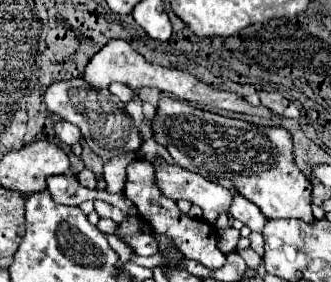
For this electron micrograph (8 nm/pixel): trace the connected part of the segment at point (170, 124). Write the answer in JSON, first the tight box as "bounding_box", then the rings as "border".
{"bounding_box":[153,97,315,223],"border":[[[163,97],[157,107],[157,115],[153,119],[153,131],[157,141],[167,147],[173,161],[185,169],[193,169],[193,173],[201,173],[201,177],[209,181],[217,181],[221,187],[235,189],[249,201],[253,201],[267,219],[287,219],[295,217],[305,223],[313,223],[315,217],[311,213],[311,181],[305,173],[295,165],[293,139],[291,133],[283,127],[259,127],[241,119],[221,117],[209,111],[201,111],[183,101]]]}

